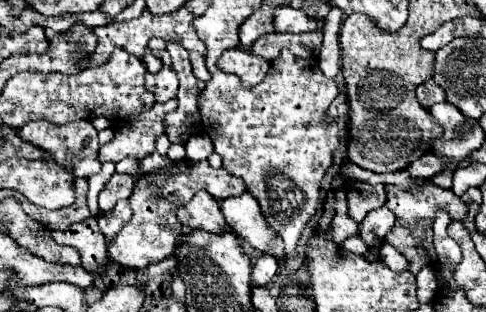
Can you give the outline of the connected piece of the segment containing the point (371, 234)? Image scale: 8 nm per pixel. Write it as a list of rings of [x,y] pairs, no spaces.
[[[381,206],[369,212],[365,220],[359,224],[359,236],[369,248],[375,248],[377,244],[385,242],[385,234],[393,228],[393,222],[395,222],[393,212],[389,212],[387,206]]]

